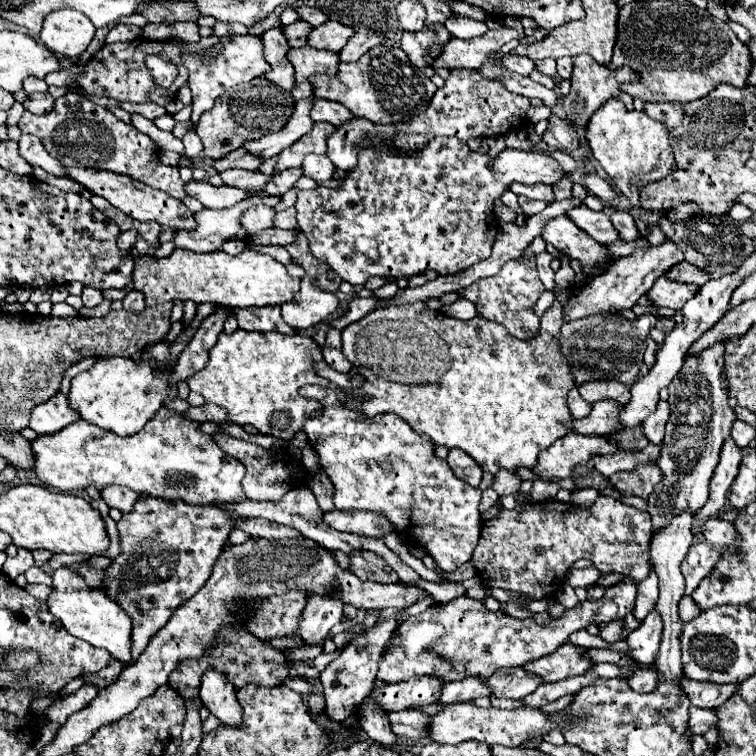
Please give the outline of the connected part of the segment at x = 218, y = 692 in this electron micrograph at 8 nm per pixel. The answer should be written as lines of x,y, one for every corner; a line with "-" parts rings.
210,668
208,672
204,672
200,684
202,704
208,706
210,712
228,726
238,726
242,722
242,706
238,704
234,690
236,688
220,670

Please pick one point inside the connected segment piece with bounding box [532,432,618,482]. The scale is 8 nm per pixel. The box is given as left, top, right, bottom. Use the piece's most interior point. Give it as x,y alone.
559,462

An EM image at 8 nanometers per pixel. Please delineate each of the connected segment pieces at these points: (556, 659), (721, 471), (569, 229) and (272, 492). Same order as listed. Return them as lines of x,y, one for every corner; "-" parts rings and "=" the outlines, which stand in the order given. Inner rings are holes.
562,644
556,652
550,656
544,656
540,660
534,660
532,664
526,664
526,672
532,672
542,678
544,684
560,682
572,676
584,674
588,668
592,668
592,662
584,658
584,648
574,644
=
732,438
724,440
722,452
720,452
720,462
718,462
714,476
712,476
712,482
710,482
710,498
704,504
704,508
700,508
700,512
696,514
698,522
706,522
708,518
718,516
718,512
726,504
728,490
738,474
740,456
742,456
742,450
736,446
736,442
=
556,216
546,222
542,238
568,258
576,258
582,264
586,276
590,276
592,266
610,262
610,256
602,244
592,240
584,230
576,228
566,216
=
214,434
212,438
216,440
216,444
226,454
232,454
234,458
238,458
244,464
246,476
242,480
242,488
244,488
244,494
246,494
248,500
278,502
294,486
304,486
306,484
308,470
300,464
300,458
294,456
292,452
288,452
288,450
280,450
280,452
266,450
266,448
262,448
258,444
252,444
252,442
246,442
246,440
240,440
240,438
232,438
228,434

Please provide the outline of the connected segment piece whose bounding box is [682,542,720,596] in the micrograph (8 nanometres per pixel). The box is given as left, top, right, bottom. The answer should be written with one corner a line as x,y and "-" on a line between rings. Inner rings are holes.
706,542
692,544
688,556
682,562
682,574
686,578
686,594
688,596
698,588
700,580
710,574
710,570
718,562
718,558
720,558
720,550
716,550
714,546
706,544

